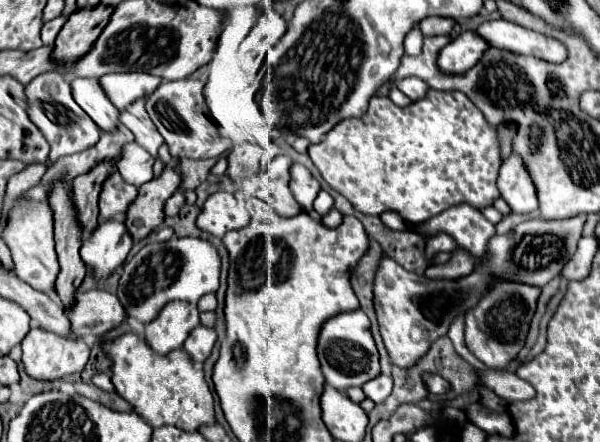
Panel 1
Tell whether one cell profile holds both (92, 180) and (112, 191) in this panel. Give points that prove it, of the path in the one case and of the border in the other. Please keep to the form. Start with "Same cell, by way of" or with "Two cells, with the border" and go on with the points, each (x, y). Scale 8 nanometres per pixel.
Two cells, with the border (98, 224), (98, 200), (103, 188), (103, 183), (112, 175), (112, 172), (116, 170)

